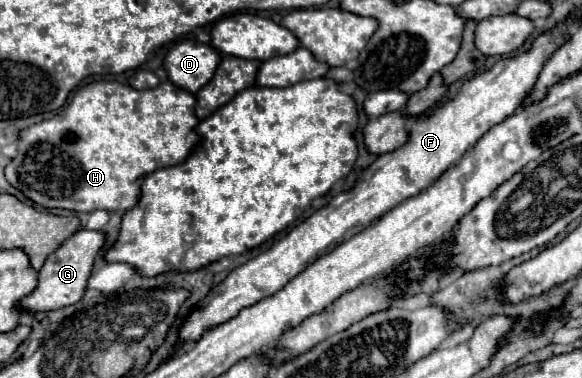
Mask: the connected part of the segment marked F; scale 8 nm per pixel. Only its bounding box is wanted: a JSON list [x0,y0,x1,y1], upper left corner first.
[180,23,564,345]

